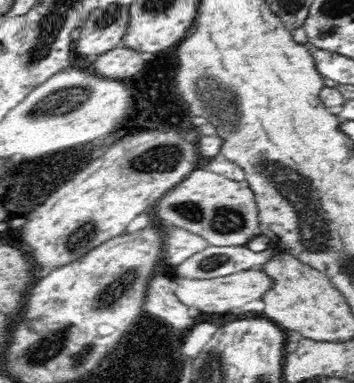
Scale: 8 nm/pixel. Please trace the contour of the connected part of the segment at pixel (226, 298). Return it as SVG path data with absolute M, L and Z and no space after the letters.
M260 269L243 270L228 276L210 279L190 279L178 276L172 277L174 294L182 304L192 308L195 313L208 313L224 315L232 308L242 308L252 300L261 300L262 296L270 290L272 280Z

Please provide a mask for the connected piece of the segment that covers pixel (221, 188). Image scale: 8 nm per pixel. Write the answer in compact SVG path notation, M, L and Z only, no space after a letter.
M206 168L195 169L156 202L160 222L200 235L210 246L245 246L260 235L254 191L246 180L238 182Z

